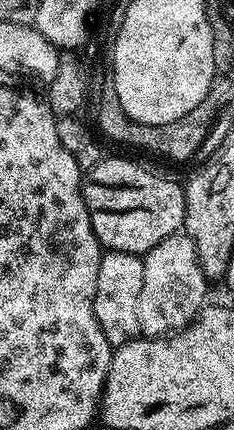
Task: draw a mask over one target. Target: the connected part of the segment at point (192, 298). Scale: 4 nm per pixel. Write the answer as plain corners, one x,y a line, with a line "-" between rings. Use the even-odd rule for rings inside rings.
185,231
160,239
142,257
144,263
144,287
140,287
140,299
136,303
136,319
140,319
140,334
143,338
173,335
192,324
207,304
206,285
208,278
200,267
196,255
196,243

